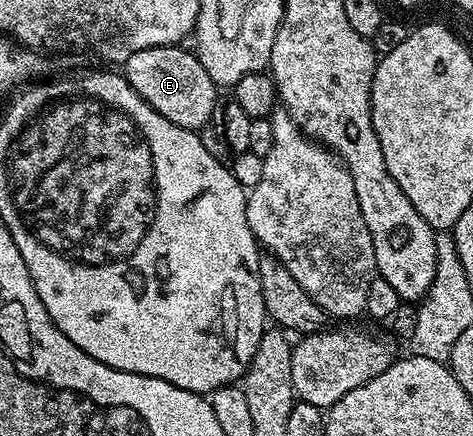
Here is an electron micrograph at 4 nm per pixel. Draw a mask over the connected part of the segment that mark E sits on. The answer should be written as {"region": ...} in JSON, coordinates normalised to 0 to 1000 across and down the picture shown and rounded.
{"region":[[[342,103],[315,108],[307,117],[290,117],[258,142],[256,165],[266,177],[273,200],[323,245],[357,282],[385,296],[429,300],[444,289],[452,241],[459,229],[459,197],[442,181],[442,163],[425,154],[419,131],[402,110],[378,103]]]}

